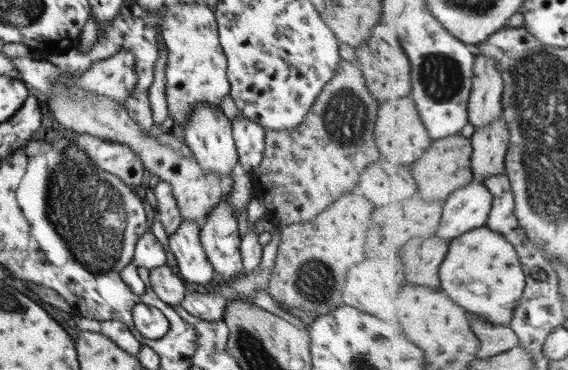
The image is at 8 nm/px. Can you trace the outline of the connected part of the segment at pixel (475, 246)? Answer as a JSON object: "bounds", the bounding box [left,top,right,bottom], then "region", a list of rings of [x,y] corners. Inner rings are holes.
{"bounds":[440,225,527,326],"region":[[[487,225],[452,241],[450,255],[440,267],[440,277],[446,293],[470,315],[477,314],[505,326],[512,321],[514,309],[520,305],[527,286],[526,274],[514,245]]]}

